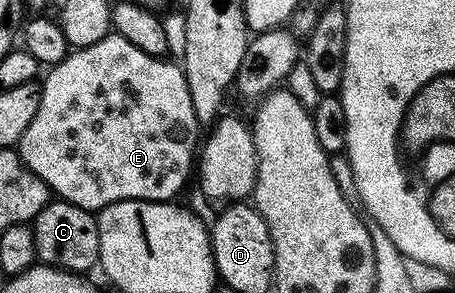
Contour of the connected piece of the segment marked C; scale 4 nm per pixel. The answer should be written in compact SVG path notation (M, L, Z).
M52 199L35 215L31 233L35 239L35 254L42 263L66 272L87 274L99 262L101 234L96 213L68 200Z

